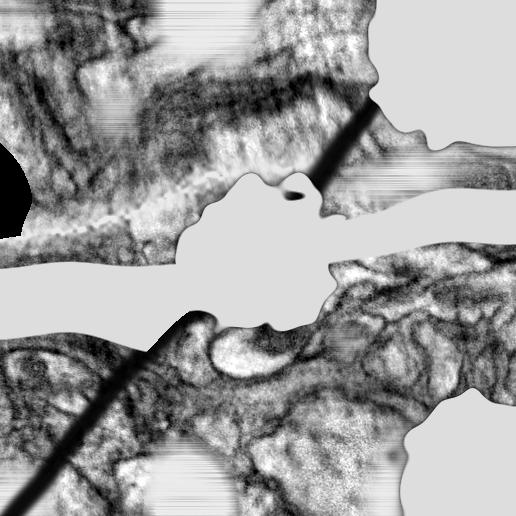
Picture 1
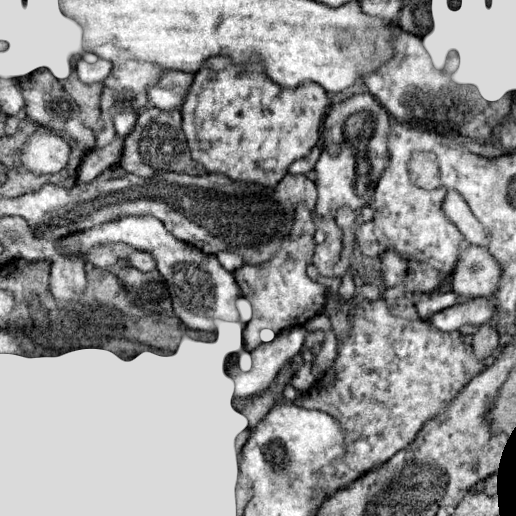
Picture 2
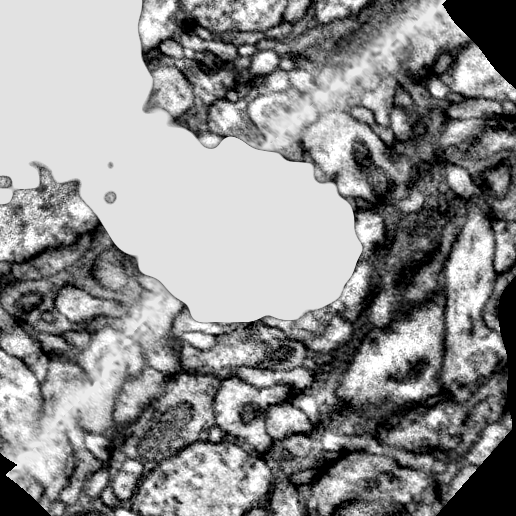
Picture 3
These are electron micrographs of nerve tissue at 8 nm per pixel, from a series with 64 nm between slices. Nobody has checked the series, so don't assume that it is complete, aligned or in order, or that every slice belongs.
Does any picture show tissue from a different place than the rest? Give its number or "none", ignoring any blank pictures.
none

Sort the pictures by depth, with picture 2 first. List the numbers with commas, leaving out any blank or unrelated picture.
2, 1, 3

